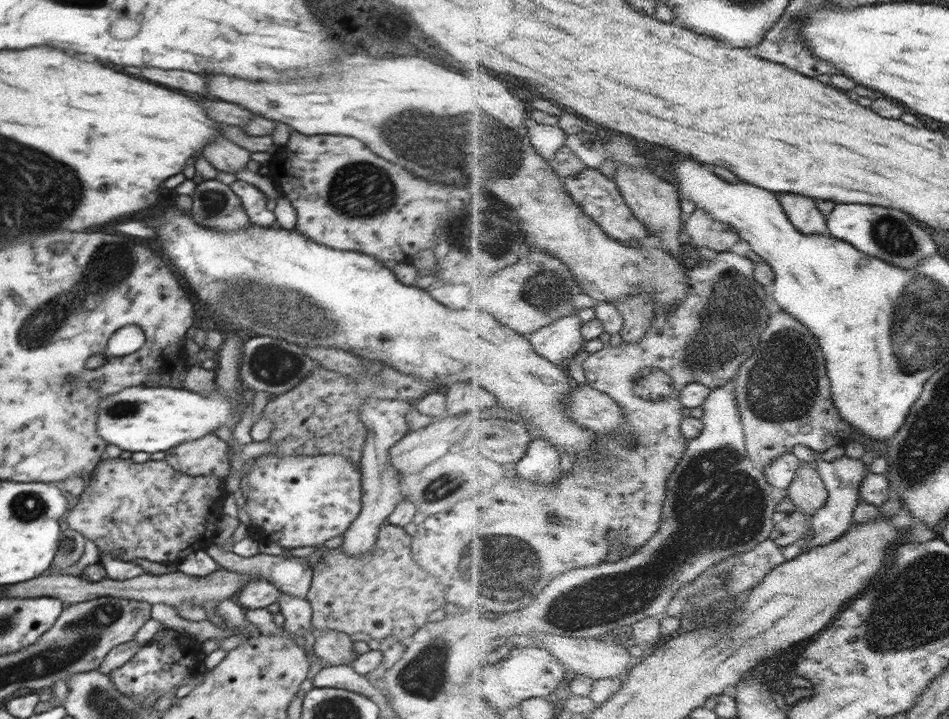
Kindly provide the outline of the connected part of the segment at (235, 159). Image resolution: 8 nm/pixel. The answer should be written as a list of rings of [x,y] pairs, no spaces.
[[[223,135],[218,136],[214,142],[210,142],[210,146],[206,146],[206,150],[202,152],[202,156],[216,170],[228,172],[228,174],[236,174],[245,168],[251,160],[250,154],[250,151],[236,145]]]

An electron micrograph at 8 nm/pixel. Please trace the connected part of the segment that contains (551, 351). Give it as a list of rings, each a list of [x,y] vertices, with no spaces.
[[[572,315],[541,328],[529,337],[541,355],[560,364],[570,356],[577,357],[582,350],[587,339],[583,333],[583,325],[580,316]]]

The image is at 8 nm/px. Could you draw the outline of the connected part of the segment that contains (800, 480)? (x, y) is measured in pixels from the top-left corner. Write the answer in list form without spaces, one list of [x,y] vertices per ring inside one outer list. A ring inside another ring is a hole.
[[[815,461],[805,462],[803,467],[799,468],[799,475],[789,488],[788,495],[806,514],[810,522],[815,514],[829,503],[830,491],[824,484]]]

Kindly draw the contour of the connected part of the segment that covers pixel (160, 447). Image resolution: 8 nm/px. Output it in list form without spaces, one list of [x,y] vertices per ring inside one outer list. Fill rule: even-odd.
[[[218,386],[210,394],[196,394],[183,388],[129,387],[103,396],[97,403],[98,434],[109,444],[132,452],[166,451],[188,442],[215,433],[220,426],[234,427],[233,400]]]

